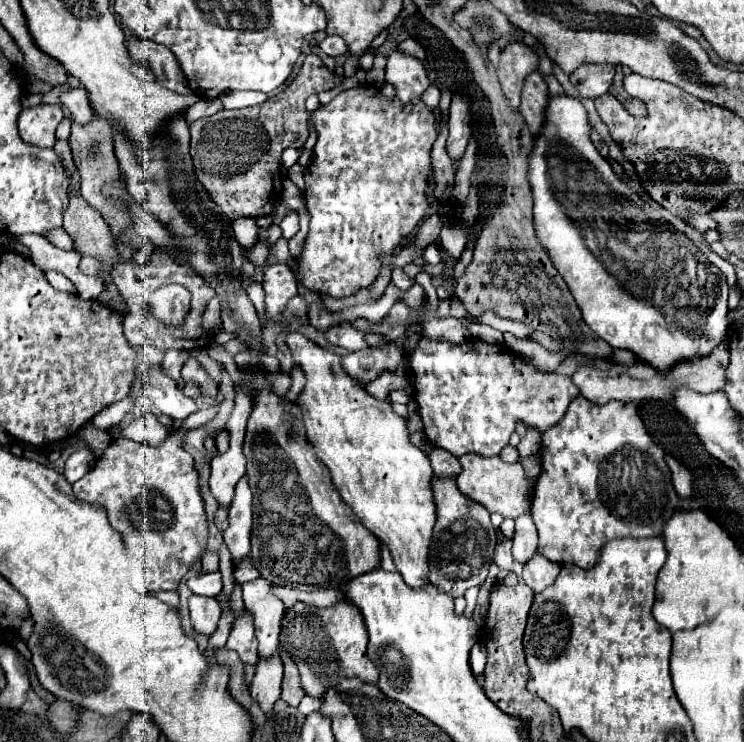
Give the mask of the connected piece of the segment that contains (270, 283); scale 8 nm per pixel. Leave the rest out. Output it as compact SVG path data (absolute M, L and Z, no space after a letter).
M275 264L265 270L263 280L267 320L279 322L285 304L297 294L297 278L291 264Z

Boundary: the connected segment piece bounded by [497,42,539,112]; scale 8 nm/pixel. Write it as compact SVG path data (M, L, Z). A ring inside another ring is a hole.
M511 42L501 52L497 78L501 84L503 96L507 98L507 104L513 112L519 112L519 92L521 92L521 82L525 80L525 74L537 70L537 66L539 66L537 52L525 44Z

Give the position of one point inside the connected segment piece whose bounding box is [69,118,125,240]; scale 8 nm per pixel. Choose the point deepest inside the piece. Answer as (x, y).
(92, 144)

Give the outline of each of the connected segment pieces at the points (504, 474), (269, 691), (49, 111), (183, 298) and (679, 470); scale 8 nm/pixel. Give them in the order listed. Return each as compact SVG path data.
M467 454L465 458L459 458L463 472L457 476L457 486L461 494L467 498L481 502L489 512L499 512L505 518L519 518L521 514L529 512L531 508L531 492L535 490L535 478L525 476L525 468L521 462L505 464L499 456L491 458L473 458L473 454Z
M275 652L267 660L259 658L255 678L253 678L249 690L251 690L251 696L263 708L263 712L269 712L273 708L273 704L279 700L281 680L283 680L283 662L279 658L279 652Z
M39 104L33 108L23 108L19 116L19 136L31 146L51 148L55 144L55 130L61 120L61 106Z
M167 284L161 286L151 294L149 312L155 316L157 322L165 326L183 326L185 316L189 312L191 294L187 288L179 284Z
M667 456L667 464L671 468L673 486L675 486L677 494L679 494L679 498L689 498L691 496L691 472L671 456Z

